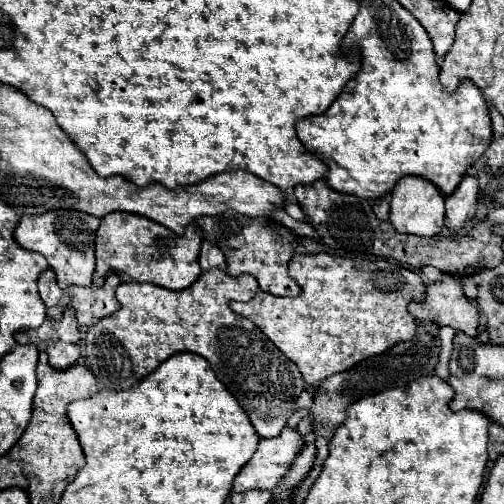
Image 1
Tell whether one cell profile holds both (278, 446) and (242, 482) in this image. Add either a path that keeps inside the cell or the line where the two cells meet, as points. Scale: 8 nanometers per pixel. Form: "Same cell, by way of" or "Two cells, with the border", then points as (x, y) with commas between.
Same cell, by way of (258, 466)

